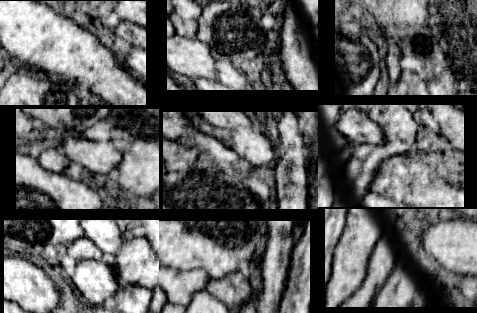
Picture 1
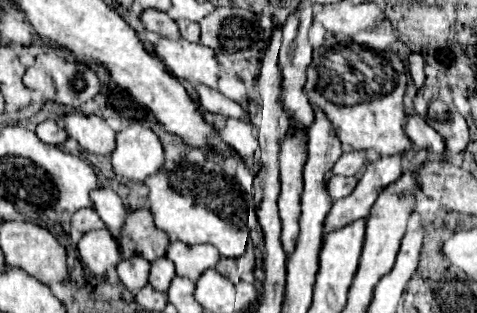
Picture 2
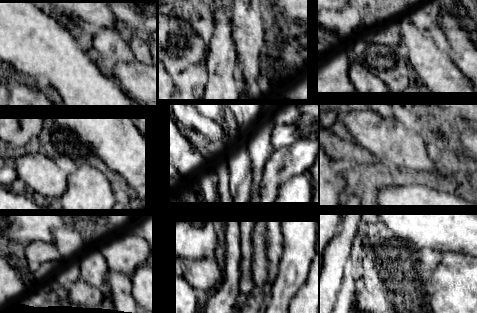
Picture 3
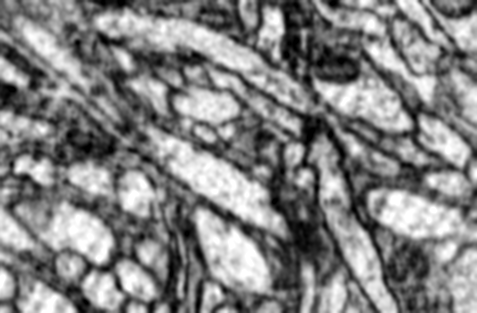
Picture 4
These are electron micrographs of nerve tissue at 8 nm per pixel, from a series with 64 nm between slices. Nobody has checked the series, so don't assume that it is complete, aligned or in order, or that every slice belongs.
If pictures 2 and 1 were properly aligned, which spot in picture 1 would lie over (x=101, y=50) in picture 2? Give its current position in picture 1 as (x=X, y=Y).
(x=76, y=69)

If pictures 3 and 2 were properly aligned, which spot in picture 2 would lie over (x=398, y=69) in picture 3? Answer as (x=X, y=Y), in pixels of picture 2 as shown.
(x=459, y=125)

